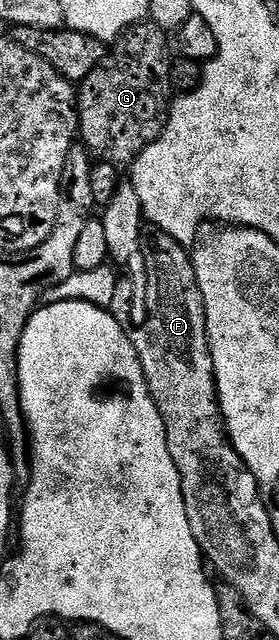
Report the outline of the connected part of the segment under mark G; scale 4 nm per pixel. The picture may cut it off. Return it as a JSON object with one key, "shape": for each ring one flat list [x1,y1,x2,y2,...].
{"shape":[[139,21,113,42,106,60,77,86,80,139,95,162,107,161,119,167,133,166,134,160,164,131,176,96,170,78,170,41,168,34,153,21]]}

